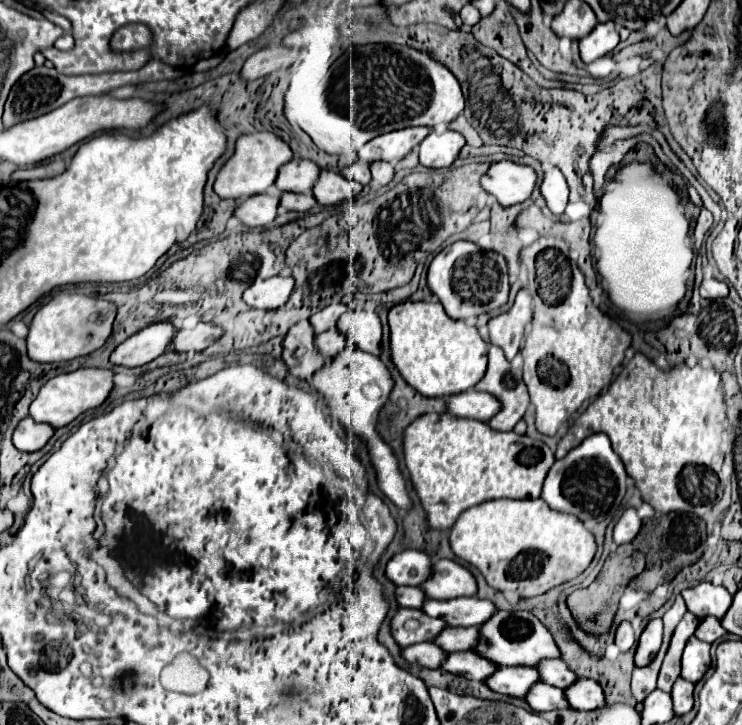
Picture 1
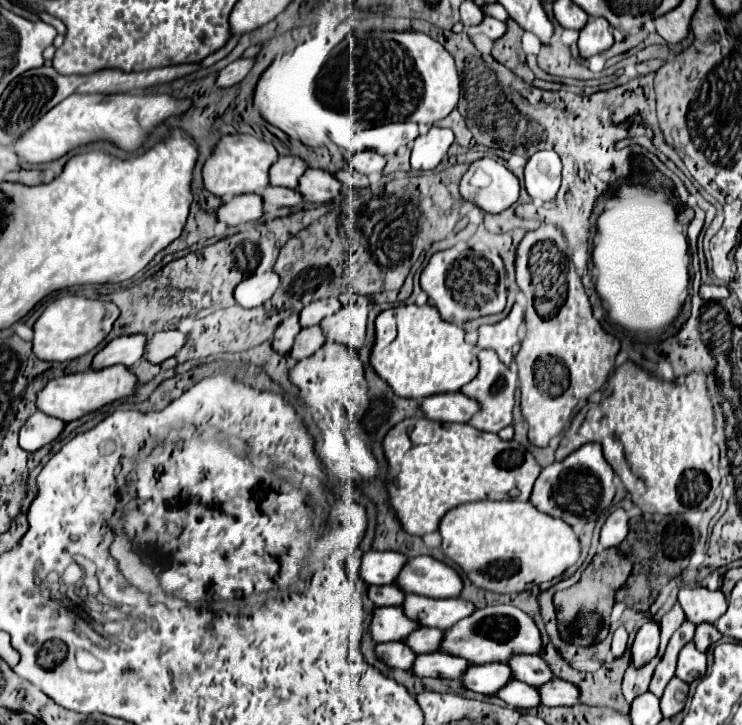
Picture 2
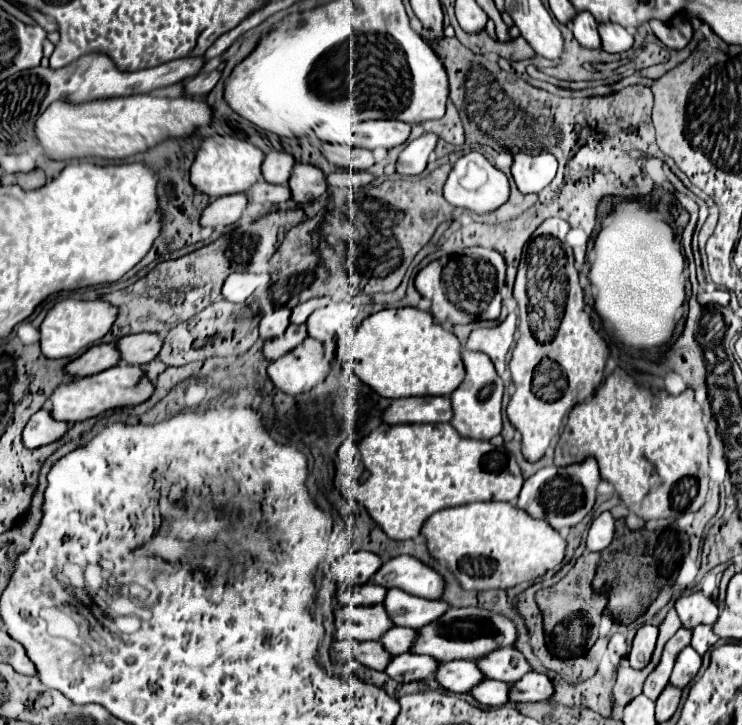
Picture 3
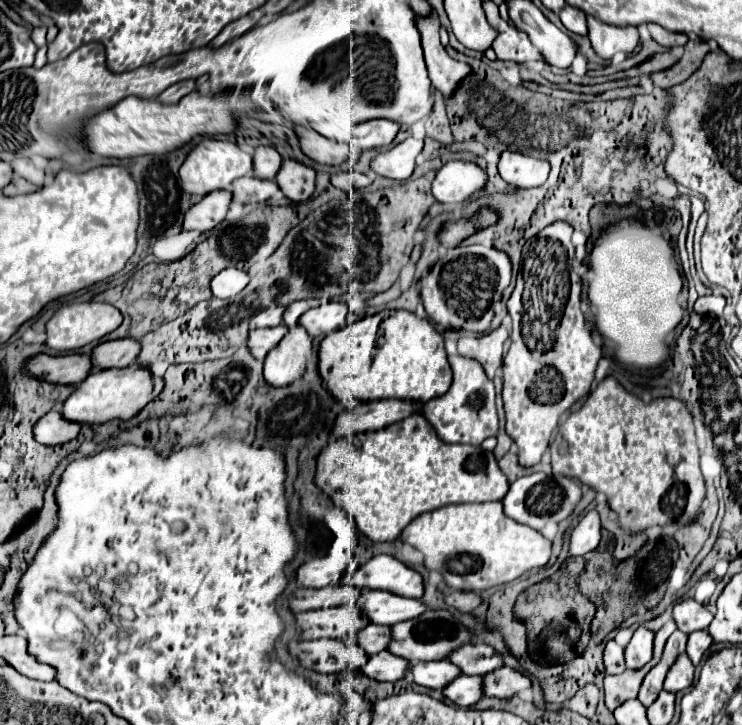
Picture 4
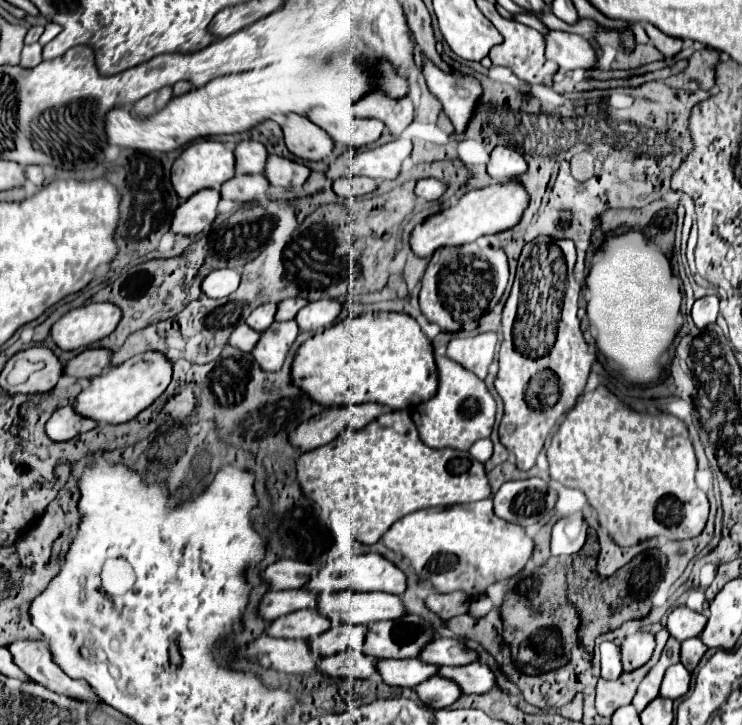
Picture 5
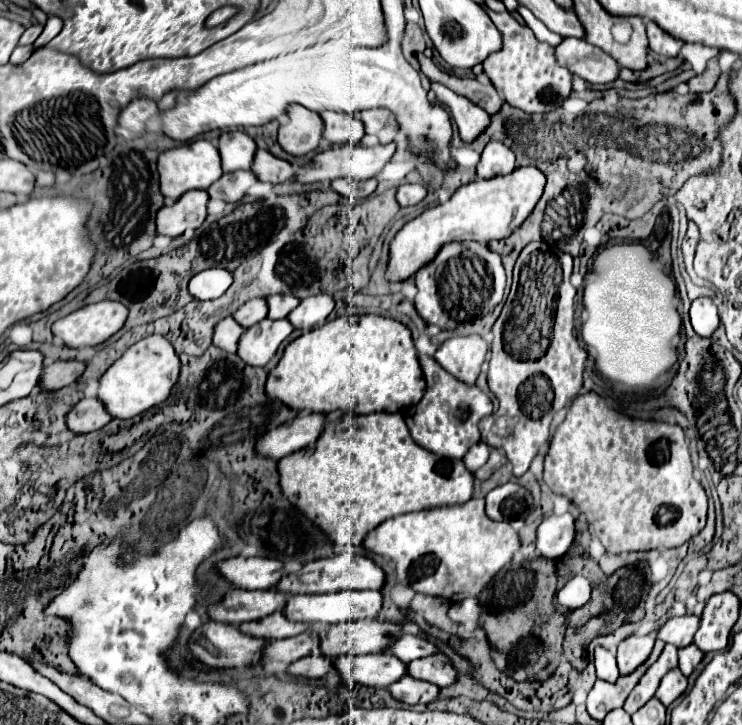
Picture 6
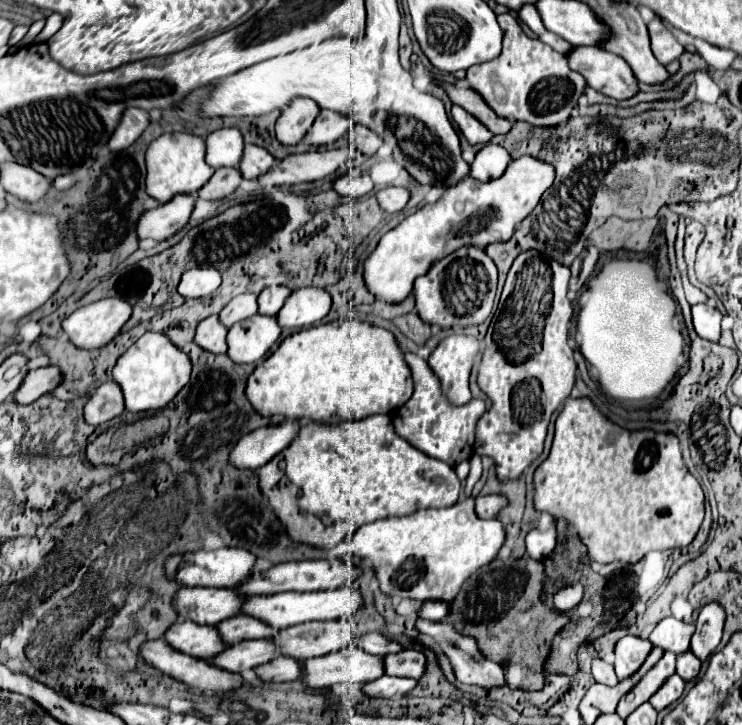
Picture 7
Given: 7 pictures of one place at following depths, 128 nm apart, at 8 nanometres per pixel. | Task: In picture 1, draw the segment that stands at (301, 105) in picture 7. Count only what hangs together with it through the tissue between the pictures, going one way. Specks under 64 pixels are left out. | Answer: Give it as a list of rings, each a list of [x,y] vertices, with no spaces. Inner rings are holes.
[[[376,160],[370,164],[370,172],[372,172],[372,182],[374,184],[380,184],[380,186],[386,186],[392,176],[394,176],[394,168],[390,162],[384,162],[384,160]]]

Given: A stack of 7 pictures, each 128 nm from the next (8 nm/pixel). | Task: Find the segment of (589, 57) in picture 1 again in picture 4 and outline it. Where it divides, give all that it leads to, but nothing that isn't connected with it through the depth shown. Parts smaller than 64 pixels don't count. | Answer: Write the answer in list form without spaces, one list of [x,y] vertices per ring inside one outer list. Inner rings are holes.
[[[566,4],[566,6],[560,10],[560,20],[562,20],[562,24],[564,24],[570,32],[574,32],[574,34],[582,34],[582,36],[588,34],[586,14],[584,14],[582,10]]]

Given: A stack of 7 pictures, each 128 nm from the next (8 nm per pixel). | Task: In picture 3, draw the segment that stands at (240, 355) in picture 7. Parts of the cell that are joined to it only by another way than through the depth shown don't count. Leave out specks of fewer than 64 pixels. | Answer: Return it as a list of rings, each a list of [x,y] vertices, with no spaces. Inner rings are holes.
[[[306,338],[304,348],[294,348],[268,364],[270,380],[286,394],[308,392],[328,374],[330,364],[324,362],[322,344],[314,338]]]

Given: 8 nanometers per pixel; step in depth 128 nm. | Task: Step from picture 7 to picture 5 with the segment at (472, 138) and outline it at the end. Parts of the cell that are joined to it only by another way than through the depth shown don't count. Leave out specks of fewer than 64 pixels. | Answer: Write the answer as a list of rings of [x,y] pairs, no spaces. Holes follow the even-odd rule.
[[[424,62],[424,76],[430,92],[440,100],[456,132],[464,132],[482,96],[480,82],[474,76],[466,76],[460,72],[440,72],[434,64],[428,62]]]

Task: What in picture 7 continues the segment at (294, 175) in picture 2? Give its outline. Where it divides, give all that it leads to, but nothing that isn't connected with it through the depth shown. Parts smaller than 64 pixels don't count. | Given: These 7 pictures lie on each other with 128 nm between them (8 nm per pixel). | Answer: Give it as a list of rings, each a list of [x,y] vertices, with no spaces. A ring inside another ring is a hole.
[[[220,128],[206,138],[206,154],[204,160],[212,168],[234,166],[238,168],[240,156],[244,150],[244,140],[238,128]]]

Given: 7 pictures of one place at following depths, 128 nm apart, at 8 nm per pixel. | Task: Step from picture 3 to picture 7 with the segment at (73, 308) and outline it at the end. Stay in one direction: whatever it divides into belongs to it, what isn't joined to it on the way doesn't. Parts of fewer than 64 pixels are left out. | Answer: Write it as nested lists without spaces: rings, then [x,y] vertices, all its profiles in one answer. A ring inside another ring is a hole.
[[[104,298],[72,312],[62,328],[72,344],[84,350],[96,350],[106,346],[120,328],[128,322],[132,306],[122,298]]]

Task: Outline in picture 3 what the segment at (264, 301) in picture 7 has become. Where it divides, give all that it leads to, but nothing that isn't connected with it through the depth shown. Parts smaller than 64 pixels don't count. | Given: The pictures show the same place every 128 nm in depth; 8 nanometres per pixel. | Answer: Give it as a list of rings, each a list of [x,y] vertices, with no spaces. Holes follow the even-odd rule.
[[[314,298],[314,300],[308,300],[308,302],[302,302],[298,304],[292,314],[290,314],[290,322],[292,324],[304,324],[304,320],[308,318],[310,312],[314,312],[316,308],[320,306],[326,306],[326,298]]]

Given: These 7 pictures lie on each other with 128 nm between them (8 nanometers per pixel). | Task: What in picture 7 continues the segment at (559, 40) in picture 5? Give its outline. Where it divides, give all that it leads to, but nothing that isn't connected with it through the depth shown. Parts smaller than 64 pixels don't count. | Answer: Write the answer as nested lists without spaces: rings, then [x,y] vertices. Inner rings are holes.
[[[578,46],[568,52],[570,68],[580,72],[588,86],[600,90],[614,100],[628,100],[638,94],[638,80],[624,58],[598,48]]]

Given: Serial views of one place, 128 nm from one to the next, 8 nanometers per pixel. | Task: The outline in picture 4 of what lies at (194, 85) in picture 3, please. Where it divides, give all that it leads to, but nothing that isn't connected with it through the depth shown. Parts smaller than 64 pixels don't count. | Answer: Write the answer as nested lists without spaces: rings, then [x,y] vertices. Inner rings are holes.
[[[184,80],[184,82],[178,82],[178,84],[168,86],[162,94],[156,96],[156,102],[160,102],[160,104],[174,104],[174,102],[178,102],[182,96],[190,94],[192,90],[194,90],[194,80]]]

